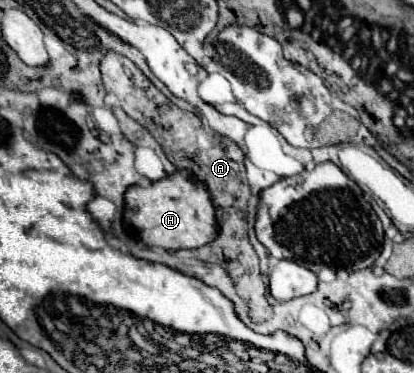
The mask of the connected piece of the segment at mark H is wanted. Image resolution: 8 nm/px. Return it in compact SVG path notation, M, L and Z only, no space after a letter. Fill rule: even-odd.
M178 170L164 180L150 182L146 188L130 186L126 192L126 210L130 210L138 238L146 246L162 246L166 250L200 248L210 244L218 234L216 210L208 188L186 170Z

